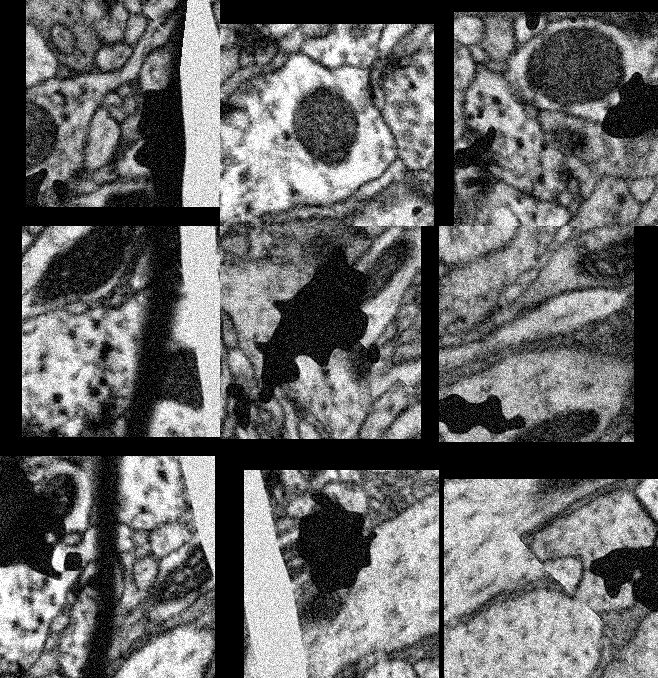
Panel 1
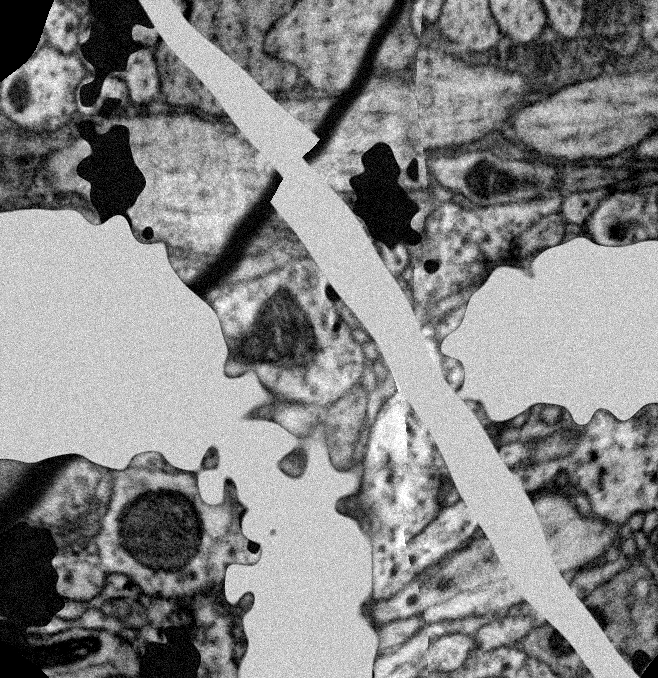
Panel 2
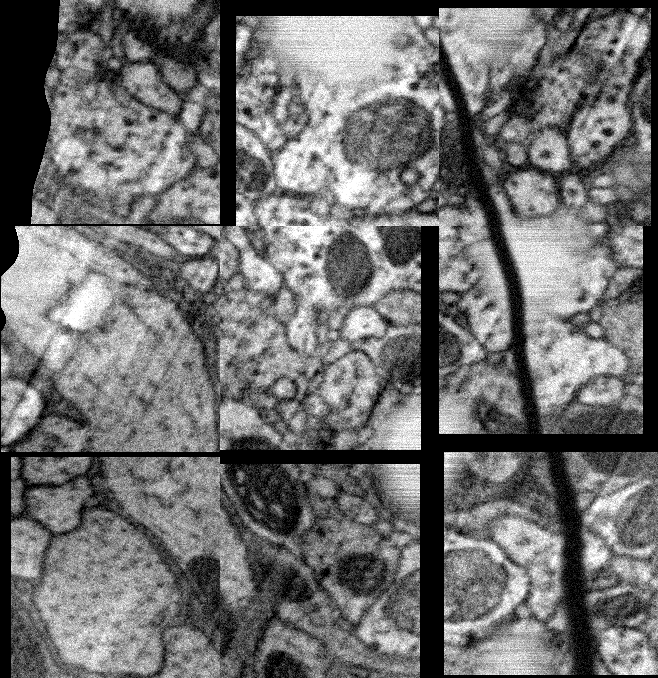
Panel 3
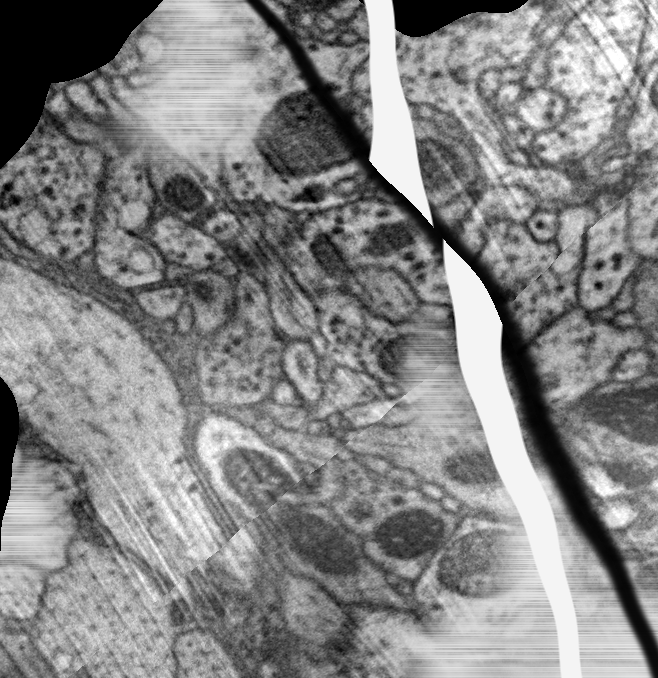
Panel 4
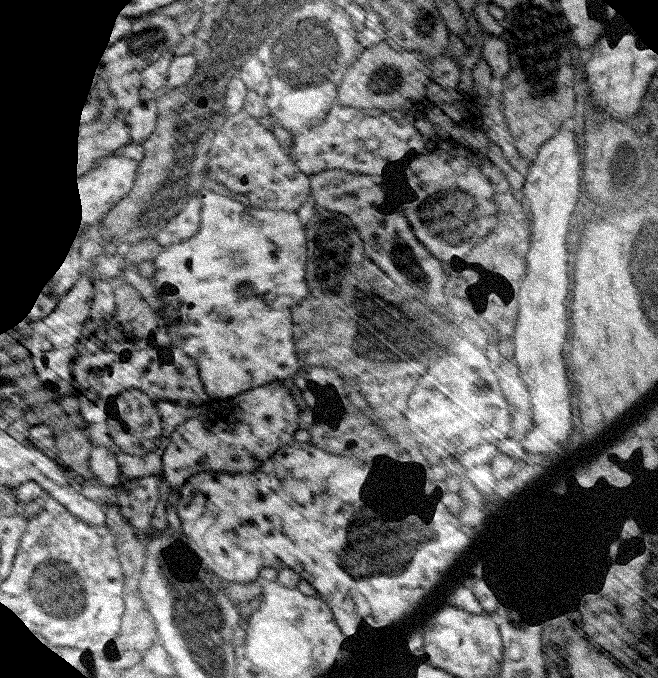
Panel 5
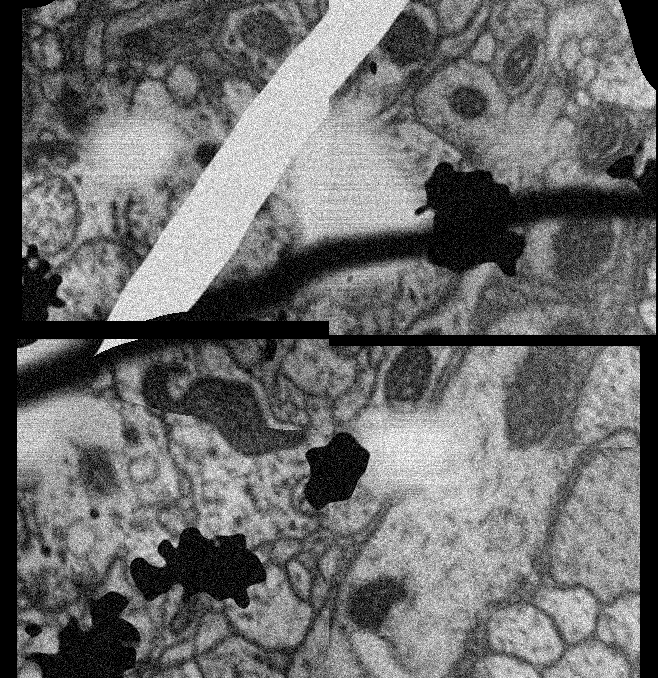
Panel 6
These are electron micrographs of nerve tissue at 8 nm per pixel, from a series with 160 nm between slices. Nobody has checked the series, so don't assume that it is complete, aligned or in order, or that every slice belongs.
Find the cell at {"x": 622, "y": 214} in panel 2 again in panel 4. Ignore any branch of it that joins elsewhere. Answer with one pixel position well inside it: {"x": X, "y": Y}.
{"x": 182, "y": 244}

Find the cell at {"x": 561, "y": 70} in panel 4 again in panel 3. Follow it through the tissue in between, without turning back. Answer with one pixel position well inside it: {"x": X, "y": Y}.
{"x": 616, "y": 41}

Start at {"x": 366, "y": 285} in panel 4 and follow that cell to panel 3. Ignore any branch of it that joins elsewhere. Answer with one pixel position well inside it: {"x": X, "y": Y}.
{"x": 403, "y": 306}

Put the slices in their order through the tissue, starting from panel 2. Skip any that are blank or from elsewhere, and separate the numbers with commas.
2, 1, 5, 6, 3, 4

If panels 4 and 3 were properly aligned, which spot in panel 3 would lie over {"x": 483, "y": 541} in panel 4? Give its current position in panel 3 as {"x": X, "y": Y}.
{"x": 448, "y": 566}

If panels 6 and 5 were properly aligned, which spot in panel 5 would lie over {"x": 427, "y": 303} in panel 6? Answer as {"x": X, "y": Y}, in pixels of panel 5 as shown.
{"x": 522, "y": 318}

